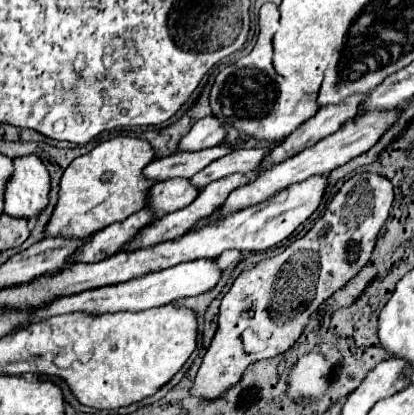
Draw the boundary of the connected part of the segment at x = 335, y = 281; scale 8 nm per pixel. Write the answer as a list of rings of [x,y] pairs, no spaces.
[[[376,172],[354,174],[350,180],[344,182],[338,194],[326,204],[324,214],[300,240],[292,242],[282,254],[258,262],[252,270],[240,272],[240,276],[234,280],[234,284],[222,298],[218,314],[218,330],[212,338],[210,348],[202,358],[202,366],[192,386],[192,396],[216,398],[240,380],[248,364],[286,352],[298,340],[308,318],[318,310],[318,306],[338,288],[342,288],[352,276],[356,276],[358,270],[368,262],[370,252],[376,244],[376,236],[388,218],[392,200],[394,200],[392,182],[386,176]]]

